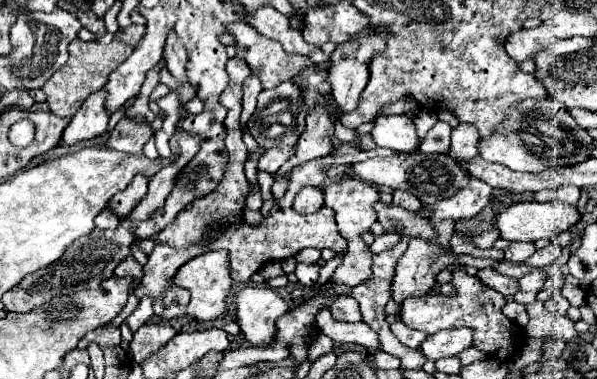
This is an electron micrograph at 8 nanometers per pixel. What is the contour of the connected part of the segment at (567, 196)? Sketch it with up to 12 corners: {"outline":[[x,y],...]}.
{"outline":[[563,185],[557,199],[577,207],[581,189],[575,185]]}

